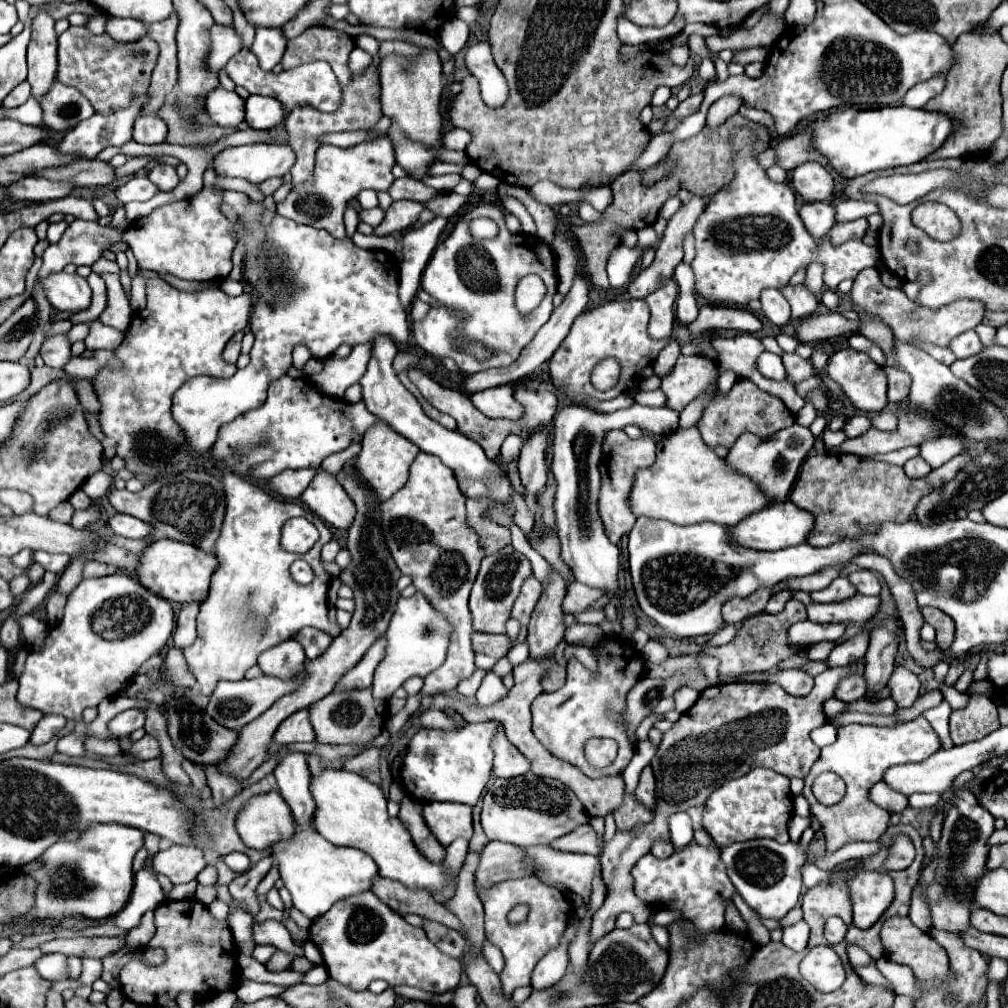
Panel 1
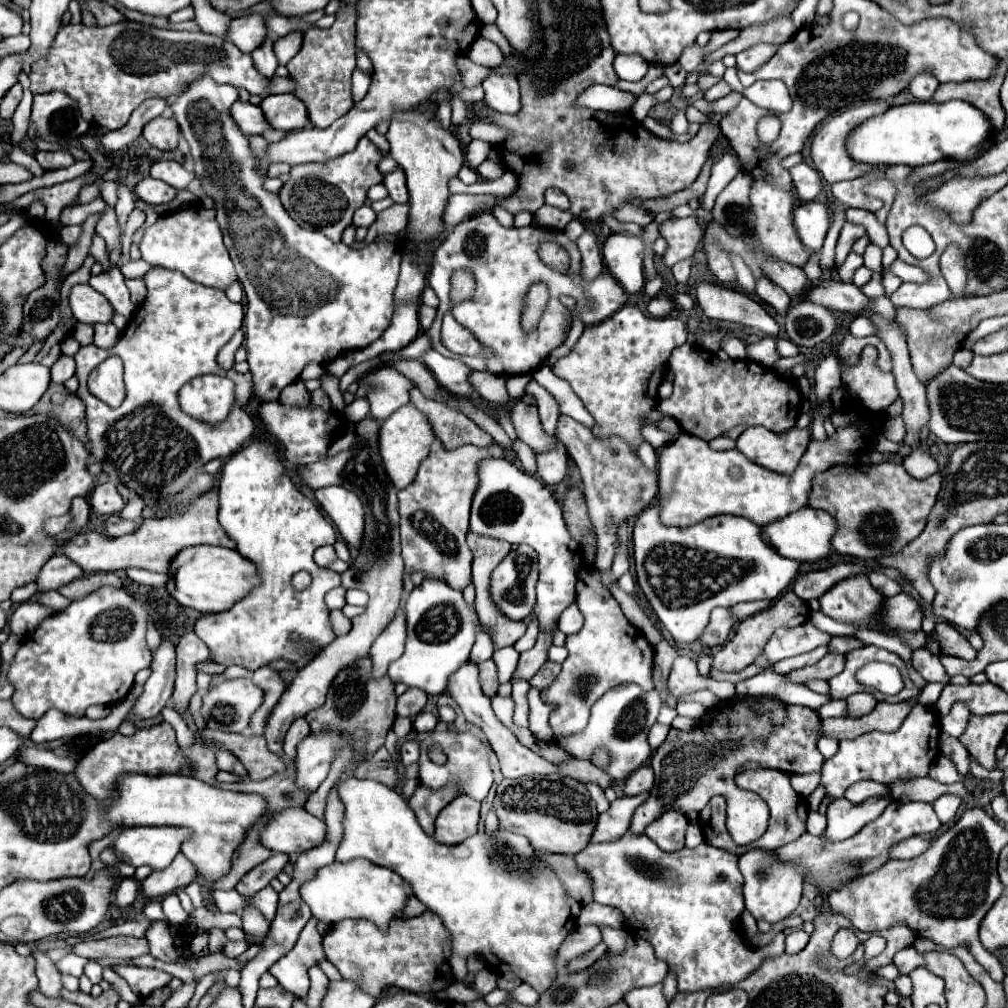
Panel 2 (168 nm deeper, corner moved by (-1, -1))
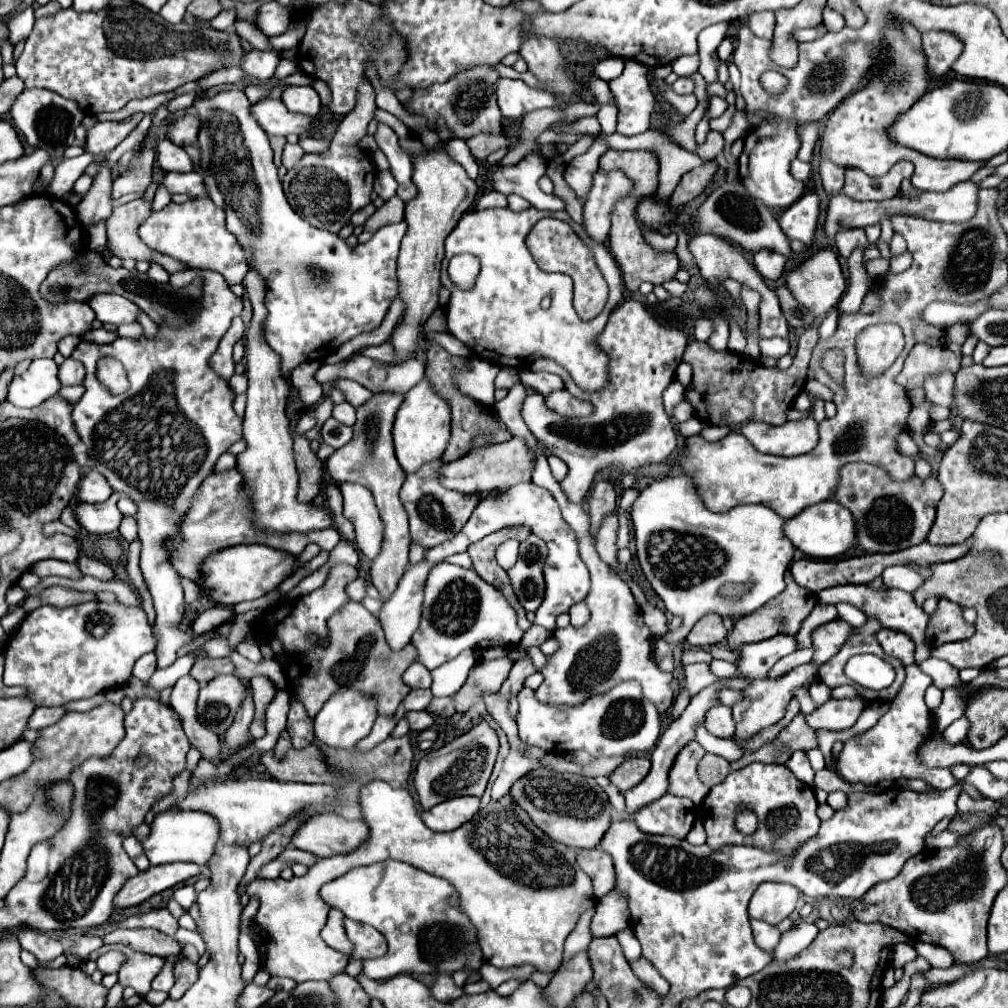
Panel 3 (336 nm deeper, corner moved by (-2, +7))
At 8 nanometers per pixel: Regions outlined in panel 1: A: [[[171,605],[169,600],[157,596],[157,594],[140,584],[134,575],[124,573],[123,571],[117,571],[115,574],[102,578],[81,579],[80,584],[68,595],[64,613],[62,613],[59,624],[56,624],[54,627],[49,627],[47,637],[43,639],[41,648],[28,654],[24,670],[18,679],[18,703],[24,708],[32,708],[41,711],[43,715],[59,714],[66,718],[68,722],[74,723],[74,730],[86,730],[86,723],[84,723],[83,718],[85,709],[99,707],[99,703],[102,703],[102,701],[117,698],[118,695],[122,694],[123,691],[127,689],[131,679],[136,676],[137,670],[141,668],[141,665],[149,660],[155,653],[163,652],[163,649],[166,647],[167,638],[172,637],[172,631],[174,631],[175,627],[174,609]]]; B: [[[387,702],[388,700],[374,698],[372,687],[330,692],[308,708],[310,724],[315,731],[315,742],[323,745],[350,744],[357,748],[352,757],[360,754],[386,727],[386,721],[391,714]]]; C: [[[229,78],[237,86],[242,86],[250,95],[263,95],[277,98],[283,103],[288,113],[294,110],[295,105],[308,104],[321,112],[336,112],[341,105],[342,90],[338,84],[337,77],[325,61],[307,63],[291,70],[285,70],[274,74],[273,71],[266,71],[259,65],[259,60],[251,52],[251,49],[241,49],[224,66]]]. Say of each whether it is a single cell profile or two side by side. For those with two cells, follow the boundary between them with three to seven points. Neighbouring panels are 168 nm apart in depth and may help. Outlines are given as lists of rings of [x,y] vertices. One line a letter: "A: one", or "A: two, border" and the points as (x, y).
A: one
B: one
C: one

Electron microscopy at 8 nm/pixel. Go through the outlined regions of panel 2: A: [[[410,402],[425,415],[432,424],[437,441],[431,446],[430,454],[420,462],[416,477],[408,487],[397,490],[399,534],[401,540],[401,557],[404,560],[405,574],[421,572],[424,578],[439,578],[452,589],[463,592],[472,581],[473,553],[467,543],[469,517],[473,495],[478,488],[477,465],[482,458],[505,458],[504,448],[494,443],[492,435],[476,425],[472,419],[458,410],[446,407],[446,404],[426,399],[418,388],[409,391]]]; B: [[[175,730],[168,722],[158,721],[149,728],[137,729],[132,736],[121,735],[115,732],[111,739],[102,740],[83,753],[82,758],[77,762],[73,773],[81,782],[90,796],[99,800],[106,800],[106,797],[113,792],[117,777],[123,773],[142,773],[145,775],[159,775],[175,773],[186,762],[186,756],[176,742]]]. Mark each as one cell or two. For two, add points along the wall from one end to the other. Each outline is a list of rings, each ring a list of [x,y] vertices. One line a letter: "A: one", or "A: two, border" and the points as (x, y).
A: two, border (438, 440), (447, 449), (453, 449), (468, 443), (477, 446), (486, 446), (493, 443)
B: one

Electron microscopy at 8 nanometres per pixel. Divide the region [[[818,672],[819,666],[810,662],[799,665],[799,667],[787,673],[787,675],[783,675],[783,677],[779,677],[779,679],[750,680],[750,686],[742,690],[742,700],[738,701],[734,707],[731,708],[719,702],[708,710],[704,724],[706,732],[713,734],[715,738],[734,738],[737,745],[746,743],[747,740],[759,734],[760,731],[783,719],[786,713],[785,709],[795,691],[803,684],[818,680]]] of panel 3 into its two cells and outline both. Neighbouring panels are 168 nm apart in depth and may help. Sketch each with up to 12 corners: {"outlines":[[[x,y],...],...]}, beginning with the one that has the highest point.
{"outlines":[[[810,662],[750,680],[732,707],[736,744],[783,719],[795,691],[818,680]],[[719,702],[704,726],[715,738],[734,738],[732,708]]]}

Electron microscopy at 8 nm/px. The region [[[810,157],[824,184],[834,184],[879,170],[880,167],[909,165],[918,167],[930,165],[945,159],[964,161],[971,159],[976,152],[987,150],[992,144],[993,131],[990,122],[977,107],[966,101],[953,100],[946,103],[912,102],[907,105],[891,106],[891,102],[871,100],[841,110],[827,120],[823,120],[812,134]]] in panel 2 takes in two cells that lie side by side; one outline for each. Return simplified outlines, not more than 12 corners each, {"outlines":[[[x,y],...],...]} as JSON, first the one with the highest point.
{"outlines":[[[871,100],[841,110],[815,128],[810,157],[824,184],[880,169],[857,163],[845,142],[857,125],[885,113]],[[962,100],[891,106],[852,129],[857,163],[913,168],[989,149]]]}

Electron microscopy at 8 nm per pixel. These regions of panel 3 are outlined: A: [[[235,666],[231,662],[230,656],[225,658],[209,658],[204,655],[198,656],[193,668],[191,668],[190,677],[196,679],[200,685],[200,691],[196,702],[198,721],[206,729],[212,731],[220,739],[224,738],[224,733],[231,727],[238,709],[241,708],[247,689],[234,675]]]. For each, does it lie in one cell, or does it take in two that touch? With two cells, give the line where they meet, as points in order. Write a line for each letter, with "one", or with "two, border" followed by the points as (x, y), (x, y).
A: two, border (233, 674), (219, 674), (200, 686)

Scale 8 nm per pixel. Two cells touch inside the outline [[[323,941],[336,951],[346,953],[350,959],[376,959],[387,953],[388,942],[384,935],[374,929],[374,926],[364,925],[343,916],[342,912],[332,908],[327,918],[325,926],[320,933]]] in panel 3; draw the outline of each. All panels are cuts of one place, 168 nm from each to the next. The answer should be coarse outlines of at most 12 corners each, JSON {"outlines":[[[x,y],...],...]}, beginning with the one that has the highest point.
{"outlines":[[[332,908],[320,935],[332,949],[352,956],[343,913]],[[344,917],[350,959],[376,959],[388,942],[374,926]]]}

